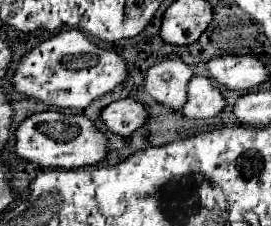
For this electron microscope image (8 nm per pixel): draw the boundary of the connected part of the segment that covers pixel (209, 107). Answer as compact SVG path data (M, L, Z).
M199 75L193 77L193 81L189 81L189 101L181 109L185 117L209 119L219 115L225 107L225 97L215 81Z

